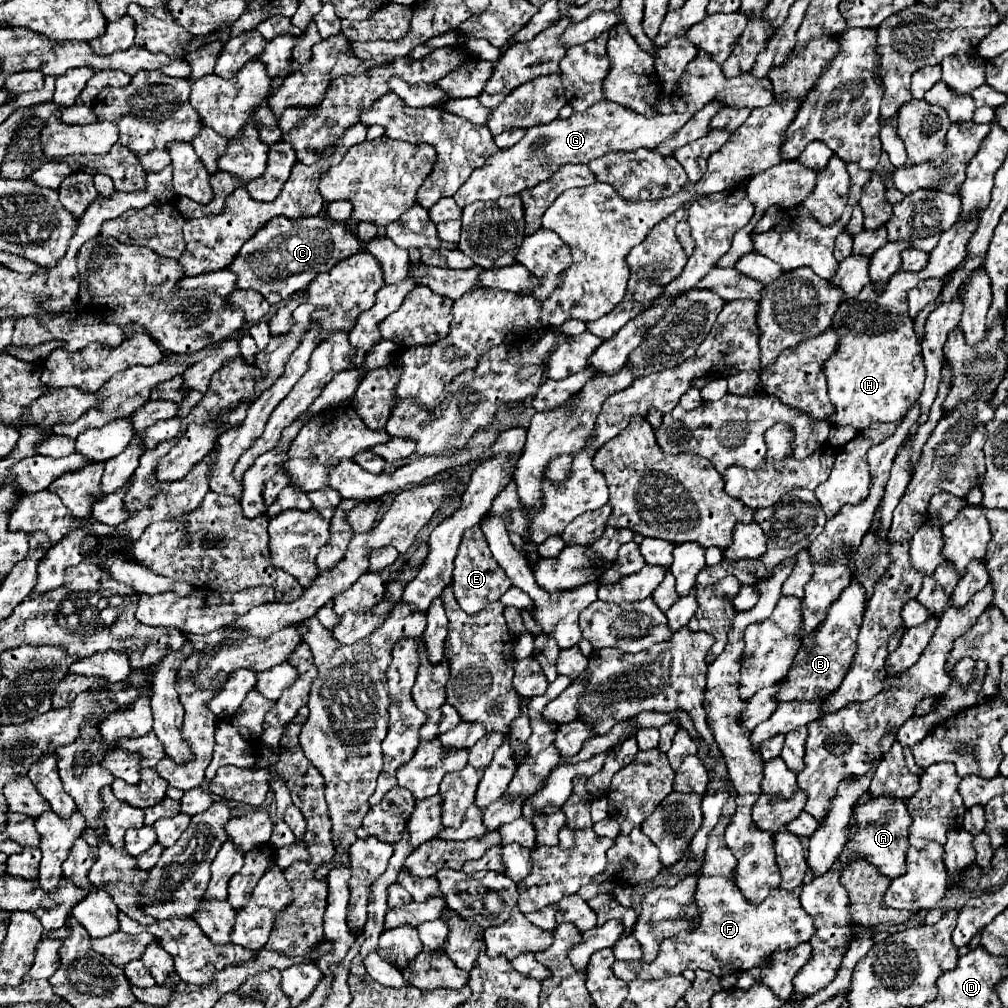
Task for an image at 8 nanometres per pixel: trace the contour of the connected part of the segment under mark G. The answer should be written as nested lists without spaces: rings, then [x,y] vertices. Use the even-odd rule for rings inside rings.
[[[598,101],[586,111],[572,113],[568,119],[554,119],[548,125],[530,127],[514,147],[498,151],[486,159],[484,167],[476,169],[456,191],[454,201],[458,207],[466,207],[474,201],[494,201],[502,195],[518,195],[524,189],[532,189],[538,183],[548,181],[562,165],[590,163],[610,151],[636,151],[640,147],[654,149],[672,137],[688,119],[690,115],[686,113],[646,117],[614,101]]]

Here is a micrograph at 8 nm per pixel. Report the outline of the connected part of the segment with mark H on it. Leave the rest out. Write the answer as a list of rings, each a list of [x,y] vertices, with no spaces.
[[[958,219],[958,223],[954,223],[954,227],[950,227],[950,231],[942,233],[940,243],[930,253],[930,261],[928,261],[926,269],[922,269],[918,273],[898,271],[882,293],[878,293],[876,287],[872,283],[868,283],[860,291],[858,297],[840,303],[840,307],[834,315],[834,321],[832,321],[832,327],[836,329],[838,337],[840,337],[840,347],[838,347],[836,355],[830,357],[826,363],[828,395],[836,407],[836,413],[830,419],[832,425],[852,425],[854,429],[860,431],[860,429],[866,429],[874,421],[902,421],[902,417],[906,415],[906,409],[918,401],[918,397],[922,393],[922,383],[924,383],[924,363],[922,363],[922,355],[920,355],[920,339],[916,337],[914,321],[908,315],[906,293],[912,287],[916,287],[916,283],[922,279],[930,279],[930,277],[942,279],[952,269],[956,269],[958,263],[962,263],[962,255],[966,255],[966,243],[970,241],[970,235],[974,235],[976,225],[978,225],[976,219],[966,219],[966,223],[962,223],[962,219]]]

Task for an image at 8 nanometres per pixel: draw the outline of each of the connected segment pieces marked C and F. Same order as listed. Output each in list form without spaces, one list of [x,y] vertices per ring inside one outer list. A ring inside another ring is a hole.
[[[274,217],[242,245],[228,269],[236,273],[240,289],[254,289],[262,293],[270,305],[276,305],[286,301],[288,295],[306,289],[316,275],[330,271],[336,263],[360,249],[362,241],[346,223],[334,223],[322,217]]]
[[[700,875],[698,891],[694,895],[700,907],[700,927],[694,933],[678,933],[662,943],[658,957],[648,963],[641,960],[619,961],[612,965],[612,973],[622,981],[650,981],[662,979],[666,975],[678,975],[684,969],[704,969],[714,973],[716,977],[732,971],[746,971],[762,965],[762,961],[774,951],[790,951],[796,945],[810,941],[816,927],[814,921],[806,915],[800,905],[798,891],[786,893],[784,889],[774,889],[768,899],[764,899],[758,907],[748,903],[738,887],[730,883],[730,879],[722,877],[706,877]]]

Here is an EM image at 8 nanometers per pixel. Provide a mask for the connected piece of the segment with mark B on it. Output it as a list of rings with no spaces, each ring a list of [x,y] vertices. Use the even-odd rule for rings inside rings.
[[[850,583],[844,593],[838,597],[838,601],[832,603],[826,619],[818,625],[816,631],[808,633],[802,639],[802,645],[794,657],[794,663],[790,665],[790,671],[786,675],[786,681],[782,683],[782,689],[776,693],[776,701],[822,701],[830,693],[838,689],[838,683],[846,677],[846,671],[850,669],[850,663],[858,649],[858,631],[862,625],[866,605],[866,593],[864,587],[858,583]]]

